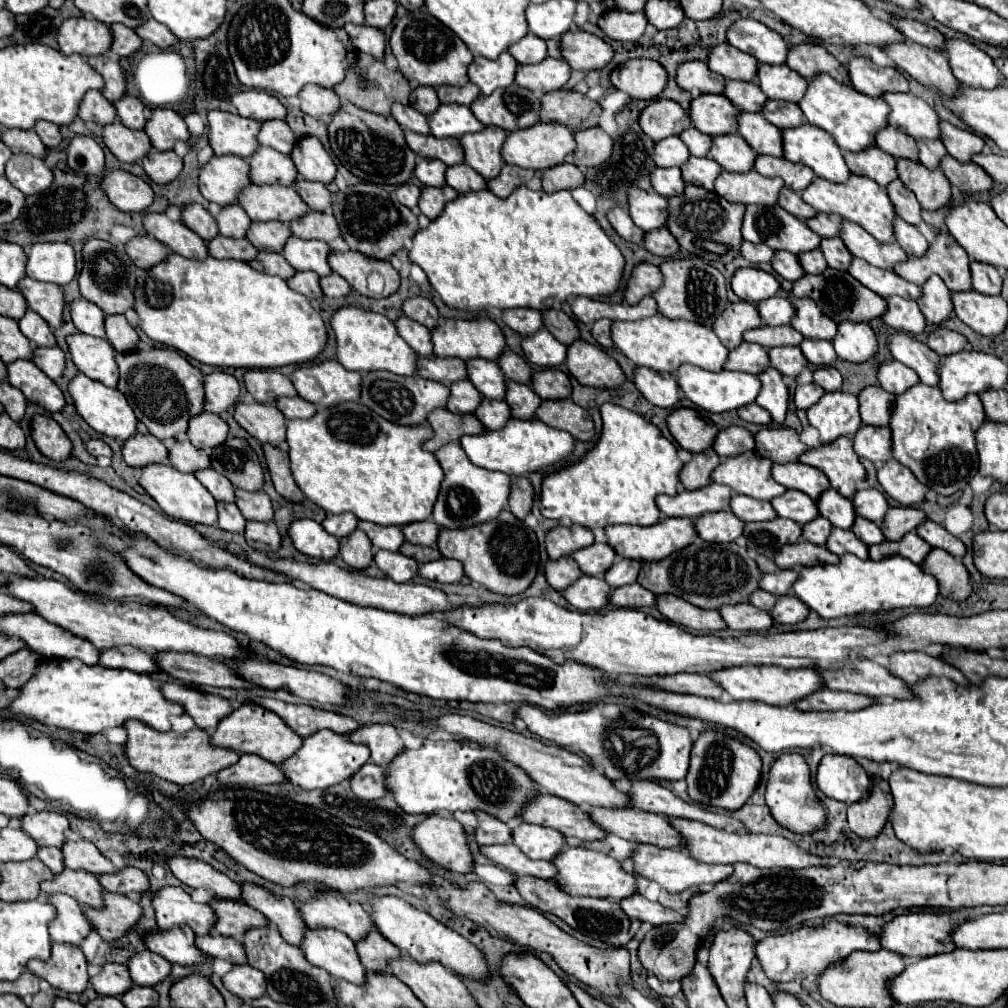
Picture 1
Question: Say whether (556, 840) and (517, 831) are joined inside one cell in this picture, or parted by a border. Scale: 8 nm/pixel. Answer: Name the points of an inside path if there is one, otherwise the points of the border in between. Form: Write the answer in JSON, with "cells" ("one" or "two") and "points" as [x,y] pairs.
{"cells":"one","points":[[537,840]]}

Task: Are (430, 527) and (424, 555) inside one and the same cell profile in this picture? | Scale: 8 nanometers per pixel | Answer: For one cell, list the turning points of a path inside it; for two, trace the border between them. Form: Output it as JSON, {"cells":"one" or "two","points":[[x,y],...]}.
{"cells":"two","points":[[405,542],[409,542],[410,544],[417,544],[418,546],[423,547],[437,546]]}

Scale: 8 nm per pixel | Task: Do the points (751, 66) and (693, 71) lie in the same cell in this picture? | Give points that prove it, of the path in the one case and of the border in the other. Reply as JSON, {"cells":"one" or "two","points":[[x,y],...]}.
{"cells":"two","points":[[707,61],[708,68],[710,68],[712,72],[715,72],[716,74],[719,74],[720,76],[727,78],[727,80]]}

